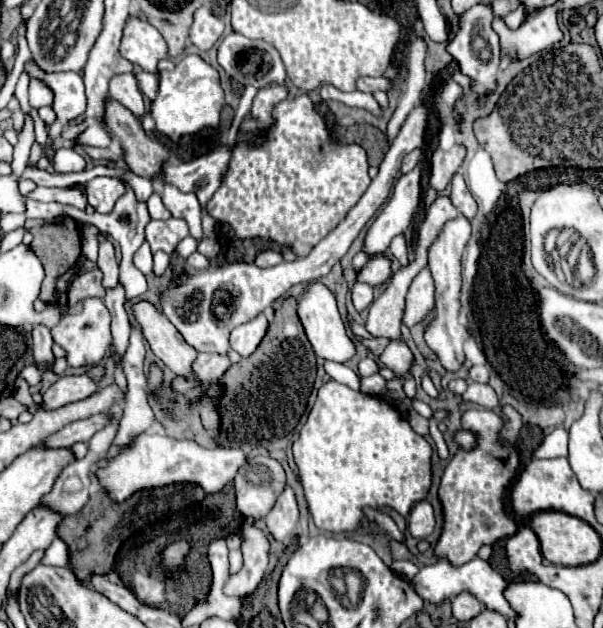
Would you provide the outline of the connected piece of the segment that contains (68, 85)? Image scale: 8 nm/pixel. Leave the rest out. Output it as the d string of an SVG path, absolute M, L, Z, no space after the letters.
M47 73L43 81L47 81L47 85L51 85L51 93L55 93L55 101L51 107L57 115L55 123L51 123L49 127L49 141L45 145L47 149L51 147L51 141L61 133L61 129L69 121L83 115L87 107L87 97L85 97L85 85L79 73Z

